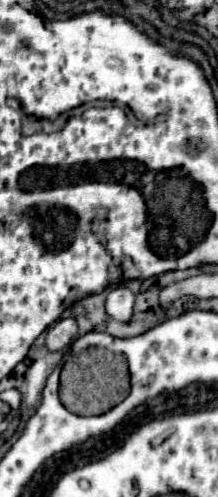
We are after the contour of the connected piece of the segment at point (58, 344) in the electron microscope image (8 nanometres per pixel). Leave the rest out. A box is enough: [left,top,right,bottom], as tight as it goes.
[47,318,77,350]

